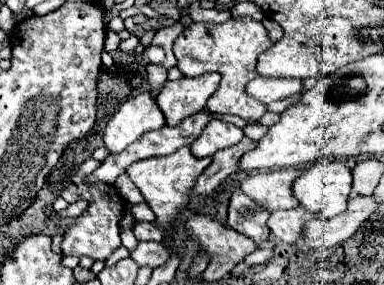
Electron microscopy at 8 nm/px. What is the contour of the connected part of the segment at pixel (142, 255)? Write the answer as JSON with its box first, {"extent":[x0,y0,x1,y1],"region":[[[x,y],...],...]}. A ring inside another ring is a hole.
{"extent":[131,242,169,267],"region":[[[139,242],[137,247],[131,251],[131,259],[139,265],[139,267],[159,267],[169,259],[169,249],[165,249],[161,242]]]}

